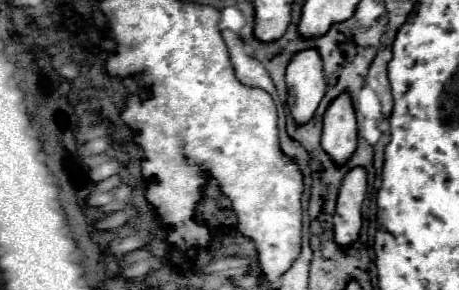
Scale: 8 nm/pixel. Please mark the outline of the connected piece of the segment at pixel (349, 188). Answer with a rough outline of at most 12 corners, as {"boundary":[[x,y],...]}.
{"boundary":[[351,169],[333,217],[339,247],[349,249],[363,225],[365,169]]}

